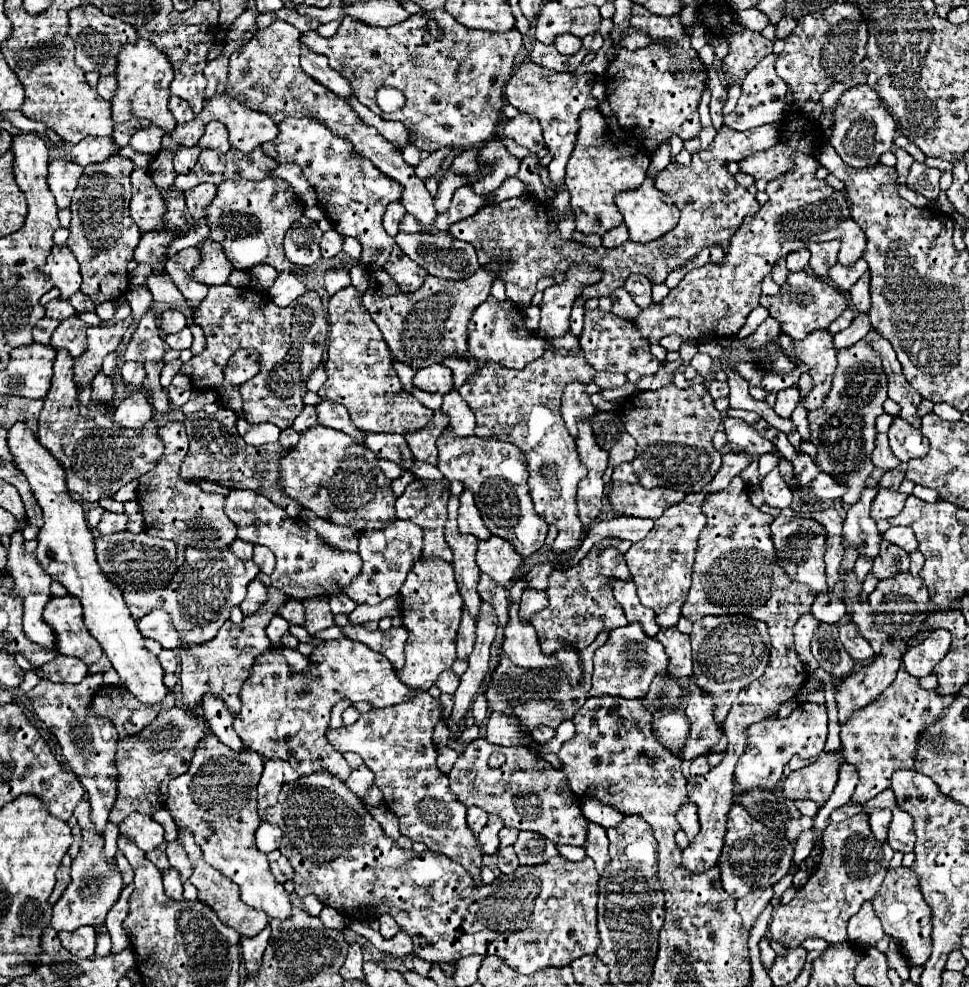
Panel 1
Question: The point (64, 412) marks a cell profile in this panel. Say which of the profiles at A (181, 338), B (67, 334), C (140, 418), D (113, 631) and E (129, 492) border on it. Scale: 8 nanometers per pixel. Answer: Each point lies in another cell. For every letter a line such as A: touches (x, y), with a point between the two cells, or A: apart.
A: apart
B: touches (67, 351)
C: touches (125, 427)
D: touches (53, 457)
E: touches (123, 486)

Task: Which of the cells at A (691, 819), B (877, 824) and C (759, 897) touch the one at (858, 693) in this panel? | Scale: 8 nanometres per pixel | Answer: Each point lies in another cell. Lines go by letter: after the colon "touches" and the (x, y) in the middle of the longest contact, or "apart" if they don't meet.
A: apart
B: apart
C: apart

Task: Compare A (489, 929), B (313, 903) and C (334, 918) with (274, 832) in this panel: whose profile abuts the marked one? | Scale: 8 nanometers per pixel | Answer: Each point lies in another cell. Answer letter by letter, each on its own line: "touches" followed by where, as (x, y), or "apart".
A: touches (281, 831)
B: apart
C: apart

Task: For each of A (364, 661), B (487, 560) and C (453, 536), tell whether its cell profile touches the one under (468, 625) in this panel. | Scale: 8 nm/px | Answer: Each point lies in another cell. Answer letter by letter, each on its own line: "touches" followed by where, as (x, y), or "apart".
A: apart
B: apart
C: touches (470, 613)

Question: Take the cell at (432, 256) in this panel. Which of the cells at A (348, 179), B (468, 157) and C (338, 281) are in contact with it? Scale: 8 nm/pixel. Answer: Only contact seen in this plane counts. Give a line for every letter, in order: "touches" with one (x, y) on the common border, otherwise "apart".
A: touches (410, 258)
B: apart
C: apart

